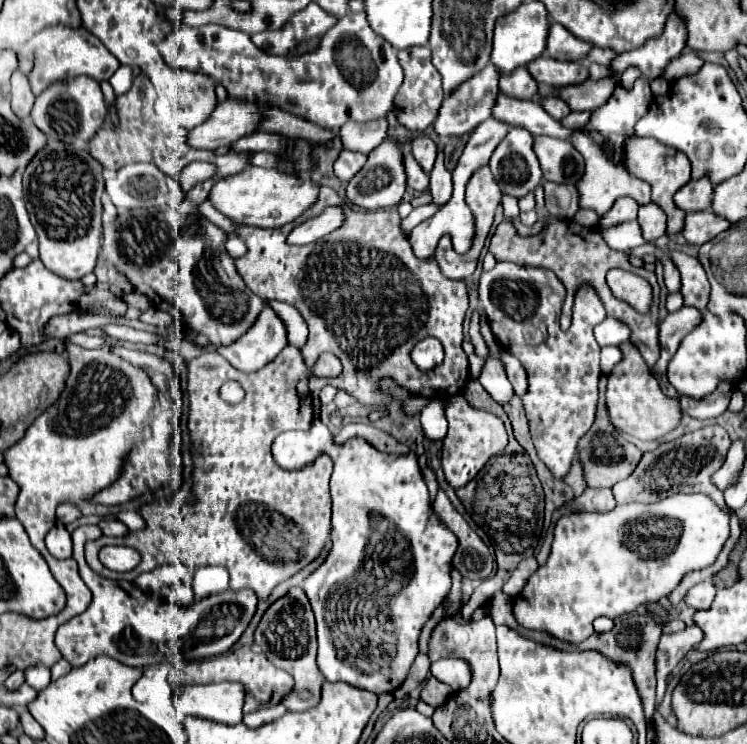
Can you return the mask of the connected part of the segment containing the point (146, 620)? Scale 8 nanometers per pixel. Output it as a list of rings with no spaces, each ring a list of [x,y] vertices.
[[[83,525],[73,531],[73,559],[79,563],[79,575],[91,589],[93,601],[85,613],[57,629],[55,643],[71,665],[81,667],[99,655],[109,655],[131,667],[149,667],[151,659],[159,661],[175,653],[183,657],[213,657],[229,651],[251,623],[257,609],[257,597],[253,597],[249,589],[237,593],[223,591],[195,601],[191,607],[179,607],[141,593],[133,583],[125,589],[117,581],[103,579],[87,565],[83,551],[87,541],[95,541],[99,537],[101,529],[97,525]]]

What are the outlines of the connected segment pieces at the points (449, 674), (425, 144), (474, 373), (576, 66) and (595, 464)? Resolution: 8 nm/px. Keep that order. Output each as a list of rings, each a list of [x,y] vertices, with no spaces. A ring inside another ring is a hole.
[[[439,659],[431,665],[430,673],[441,683],[449,685],[453,691],[465,689],[471,679],[469,665],[463,659]]]
[[[417,135],[411,141],[411,151],[413,151],[415,161],[421,165],[421,169],[429,175],[431,169],[433,169],[435,157],[437,157],[437,145],[435,145],[435,141],[431,137],[427,137],[427,135]]]
[[[469,355],[469,369],[471,369],[471,377],[473,379],[477,379],[479,375],[481,375],[481,371],[483,371],[483,367],[485,367],[485,363],[487,363],[487,359],[489,357],[479,357],[479,355]]]
[[[537,57],[533,63],[527,65],[527,71],[533,79],[541,85],[549,87],[565,87],[573,83],[581,83],[587,79],[587,65],[585,63],[569,63],[569,61],[555,61],[551,57]]]
[[[603,401],[599,403],[595,423],[593,423],[591,429],[579,439],[577,453],[579,453],[579,459],[581,459],[583,471],[585,471],[585,481],[587,481],[587,485],[593,487],[593,489],[595,489],[595,487],[613,487],[617,481],[623,481],[627,475],[633,473],[635,465],[639,463],[639,459],[641,459],[641,455],[643,455],[633,443],[625,441],[619,433],[615,433]]]

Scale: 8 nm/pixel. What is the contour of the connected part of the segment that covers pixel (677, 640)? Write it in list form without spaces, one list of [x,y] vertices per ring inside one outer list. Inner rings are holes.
[[[695,625],[687,626],[683,631],[669,633],[669,635],[661,637],[661,641],[657,645],[657,657],[655,657],[657,681],[659,681],[657,703],[661,703],[661,699],[663,699],[667,675],[679,665],[679,661],[685,657],[685,653],[689,649],[693,649],[693,645],[697,645],[699,639],[701,639],[701,629],[697,629]]]

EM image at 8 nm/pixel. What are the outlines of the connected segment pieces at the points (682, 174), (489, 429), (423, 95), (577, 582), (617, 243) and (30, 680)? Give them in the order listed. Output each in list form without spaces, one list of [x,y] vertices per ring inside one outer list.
[[[633,137],[625,145],[625,165],[631,169],[631,173],[635,177],[641,177],[643,181],[647,181],[651,185],[651,189],[653,189],[651,201],[657,203],[667,215],[667,233],[677,235],[683,229],[685,213],[675,207],[673,195],[677,193],[677,189],[681,189],[691,179],[691,165],[689,165],[689,159],[685,157],[685,153],[681,153],[673,147],[667,147],[667,145],[659,143],[657,139]]]
[[[461,393],[449,399],[445,415],[449,421],[449,431],[443,439],[441,467],[443,467],[447,483],[453,489],[457,489],[461,485],[467,485],[493,455],[497,455],[501,449],[505,449],[507,433],[505,433],[503,421],[499,417],[495,417],[493,413],[487,413],[483,409],[471,407]]]
[[[407,47],[397,53],[397,59],[399,59],[399,65],[403,67],[405,81],[395,95],[393,113],[399,121],[399,125],[403,125],[405,129],[409,129],[413,133],[425,131],[427,127],[433,125],[437,111],[441,107],[441,101],[445,97],[443,89],[441,89],[441,75],[437,73],[437,69],[433,69],[429,47]]]
[[[677,493],[651,505],[627,503],[615,507],[611,513],[563,515],[555,525],[547,563],[541,565],[529,577],[523,591],[513,597],[515,621],[525,629],[547,631],[555,639],[579,645],[587,639],[587,635],[593,635],[593,619],[599,615],[619,619],[625,613],[633,613],[643,603],[667,597],[685,573],[709,567],[727,537],[729,515],[701,493]]]
[[[625,221],[625,223],[617,223],[613,227],[601,227],[597,225],[601,237],[605,239],[605,243],[615,249],[615,251],[627,251],[631,247],[643,245],[643,235],[639,229],[637,221]]]
[[[37,663],[33,667],[25,669],[25,683],[33,689],[45,689],[51,681],[51,669],[43,663]]]

